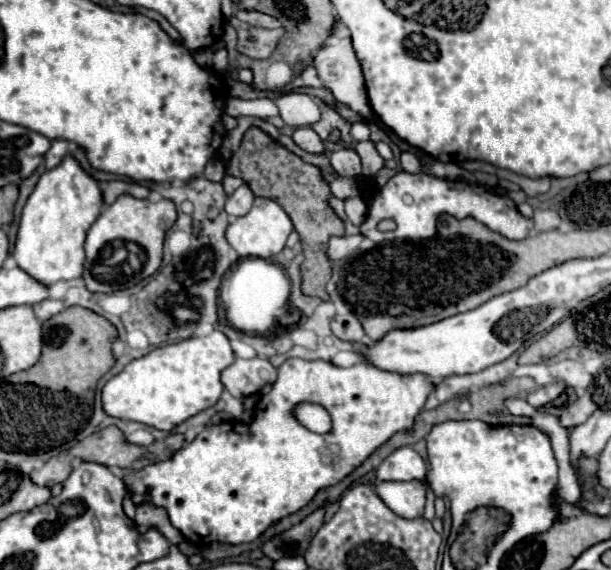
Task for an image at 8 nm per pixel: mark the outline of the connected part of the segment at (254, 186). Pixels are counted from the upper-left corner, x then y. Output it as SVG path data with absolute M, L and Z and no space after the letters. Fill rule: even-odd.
M249 128L243 136L243 142L239 150L233 154L233 158L227 164L227 174L239 176L255 196L265 196L281 204L281 208L289 214L303 246L303 264L301 264L301 276L303 284L301 290L307 296L319 296L327 300L325 284L331 278L331 262L327 258L327 242L331 236L343 236L345 224L343 220L333 212L329 206L331 188L329 182L323 178L321 170L317 166L305 164L299 156L277 144L271 136L261 132L259 128Z

